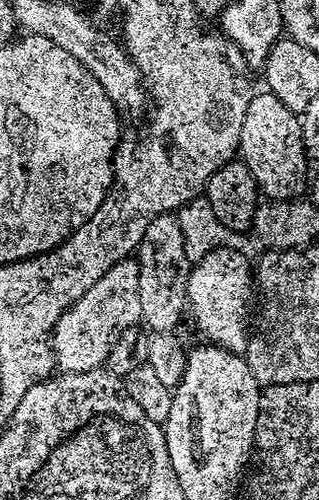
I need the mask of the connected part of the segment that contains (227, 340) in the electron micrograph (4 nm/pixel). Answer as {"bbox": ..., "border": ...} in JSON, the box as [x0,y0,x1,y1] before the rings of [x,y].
{"bbox":[186,247,256,355],"border":[[[221,247],[212,253],[208,253],[200,262],[193,264],[190,268],[190,276],[188,277],[188,289],[186,290],[186,302],[188,304],[189,314],[194,314],[194,323],[198,326],[198,331],[203,335],[203,340],[209,341],[213,346],[222,347],[226,351],[231,351],[233,355],[242,355],[246,350],[248,341],[250,340],[250,333],[252,330],[252,307],[250,311],[250,294],[253,296],[256,291],[256,279],[252,274],[252,263],[249,263],[244,256],[241,255],[241,250],[232,247]]]}

